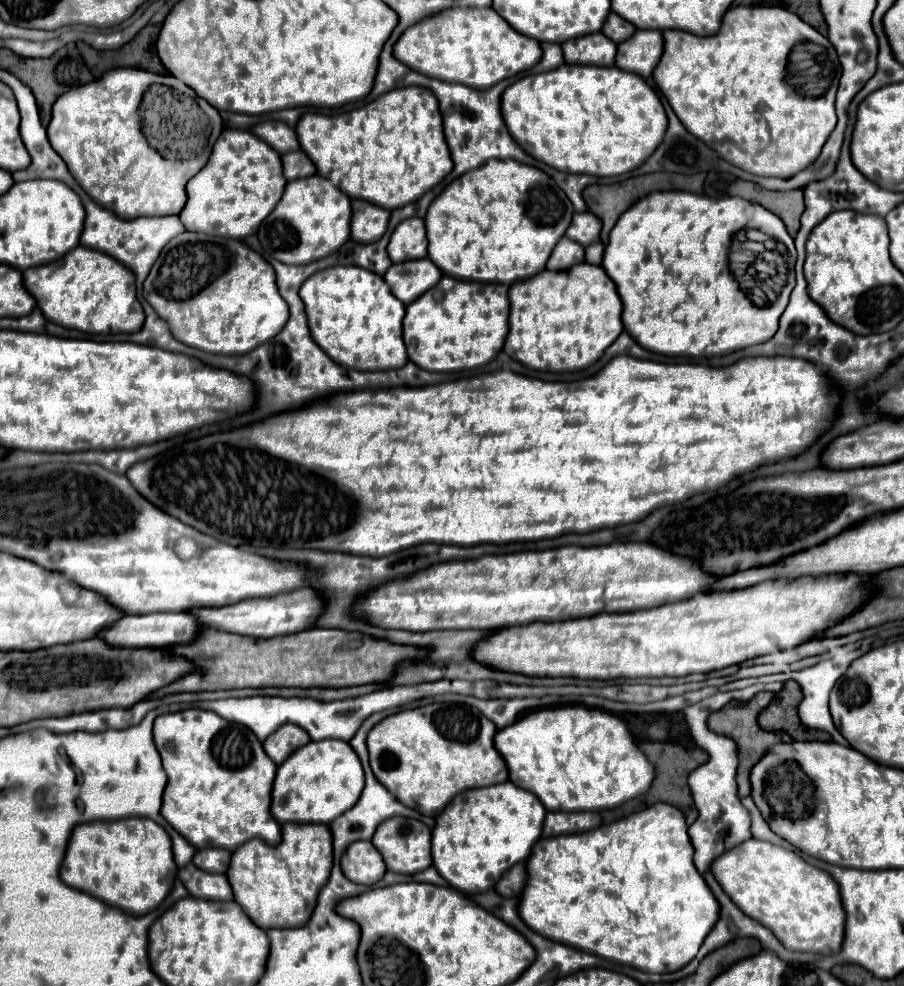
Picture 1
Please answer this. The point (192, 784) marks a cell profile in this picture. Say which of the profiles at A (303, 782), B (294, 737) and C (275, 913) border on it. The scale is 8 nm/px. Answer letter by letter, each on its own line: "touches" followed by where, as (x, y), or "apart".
A: touches (271, 799)
B: touches (268, 755)
C: touches (263, 840)

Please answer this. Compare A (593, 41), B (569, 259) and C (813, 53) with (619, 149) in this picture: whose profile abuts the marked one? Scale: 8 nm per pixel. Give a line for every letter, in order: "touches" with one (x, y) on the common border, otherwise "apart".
A: touches (595, 64)
B: apart
C: touches (656, 89)

